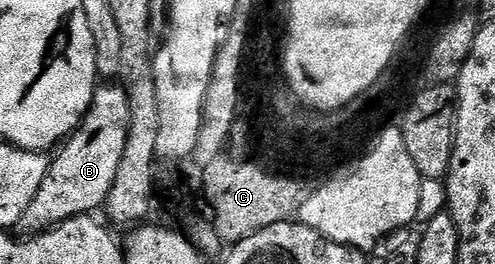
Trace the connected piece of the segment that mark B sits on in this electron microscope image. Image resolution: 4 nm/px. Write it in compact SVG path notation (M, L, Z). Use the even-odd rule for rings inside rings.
M97 87L96 93L92 96L91 108L84 115L75 132L63 141L62 147L55 153L57 156L53 155L51 157L48 172L42 178L42 186L38 186L38 194L34 194L26 214L20 219L19 227L21 229L25 228L25 233L46 232L49 228L61 224L64 220L95 213L95 208L97 210L103 209L110 194L110 186L114 186L114 178L118 178L118 165L122 162L122 150L126 150L126 138L130 130L131 117L132 111L130 110L128 93L123 87Z

